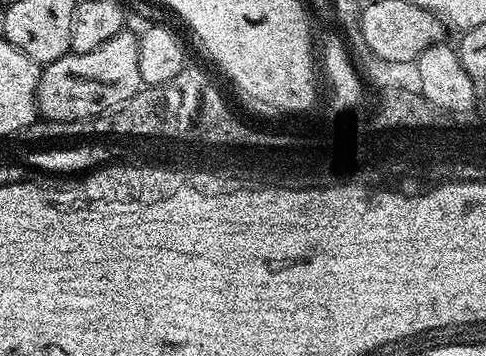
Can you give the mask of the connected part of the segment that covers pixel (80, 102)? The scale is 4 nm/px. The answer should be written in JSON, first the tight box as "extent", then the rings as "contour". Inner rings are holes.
{"extent":[37,29,143,121],"contour":[[[122,29],[99,49],[82,55],[68,54],[41,67],[41,80],[37,86],[37,110],[41,119],[75,121],[91,118],[111,105],[118,104],[143,87],[139,73],[138,36]]]}

